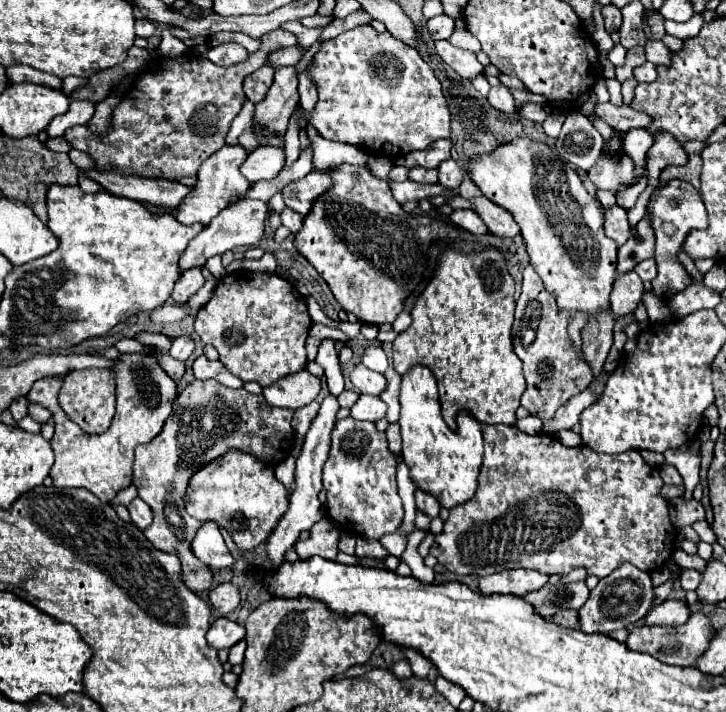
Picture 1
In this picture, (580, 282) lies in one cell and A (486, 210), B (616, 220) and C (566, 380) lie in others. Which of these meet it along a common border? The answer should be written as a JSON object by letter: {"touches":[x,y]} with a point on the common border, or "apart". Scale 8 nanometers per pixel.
{"A":{"touches":[504,210]},"B":{"touches":[604,231]},"C":{"touches":[549,290]}}

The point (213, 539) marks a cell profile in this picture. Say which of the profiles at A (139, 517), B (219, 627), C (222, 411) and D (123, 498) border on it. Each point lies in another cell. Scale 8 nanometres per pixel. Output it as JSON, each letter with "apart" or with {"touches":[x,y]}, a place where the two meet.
{"A":"apart","B":"apart","C":{"touches":[194,553]},"D":"apart"}

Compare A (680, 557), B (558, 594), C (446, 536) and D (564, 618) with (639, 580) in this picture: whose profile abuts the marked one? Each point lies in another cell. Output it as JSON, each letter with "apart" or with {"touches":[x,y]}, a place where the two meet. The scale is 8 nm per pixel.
{"A":"apart","B":{"touches":[586,599]},"C":{"touches":[620,565]},"D":{"touches":[578,619]}}

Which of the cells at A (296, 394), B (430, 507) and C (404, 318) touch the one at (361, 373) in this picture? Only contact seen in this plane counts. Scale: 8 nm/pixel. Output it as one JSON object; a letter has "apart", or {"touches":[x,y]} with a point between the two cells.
{"A":"apart","B":"apart","C":"apart"}

